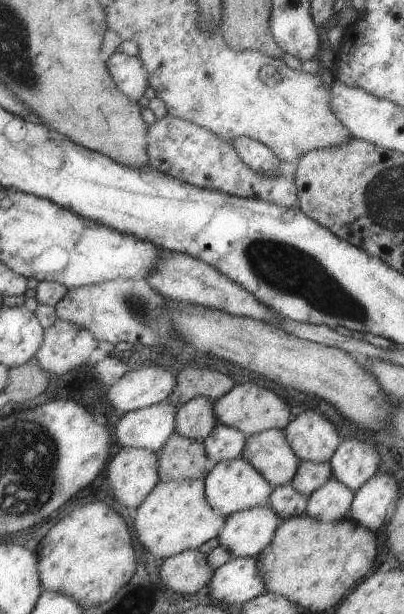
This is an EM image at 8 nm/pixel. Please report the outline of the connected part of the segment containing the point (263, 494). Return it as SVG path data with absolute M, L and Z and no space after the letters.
M242 457L212 464L204 480L207 502L225 517L253 506L268 506L274 490L273 486Z

